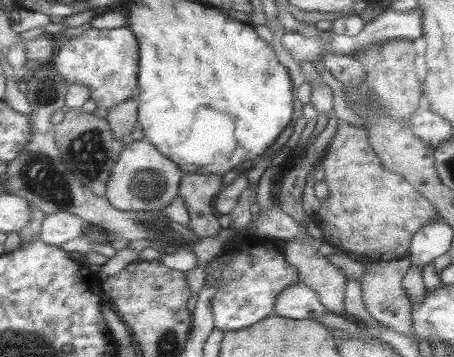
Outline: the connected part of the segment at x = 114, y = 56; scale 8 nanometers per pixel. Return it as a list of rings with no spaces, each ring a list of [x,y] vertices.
[[[90,27],[78,36],[69,38],[57,46],[50,66],[67,86],[80,84],[88,88],[88,98],[94,100],[98,108],[112,108],[135,92],[137,78],[138,42],[132,30],[126,27],[96,30]]]

